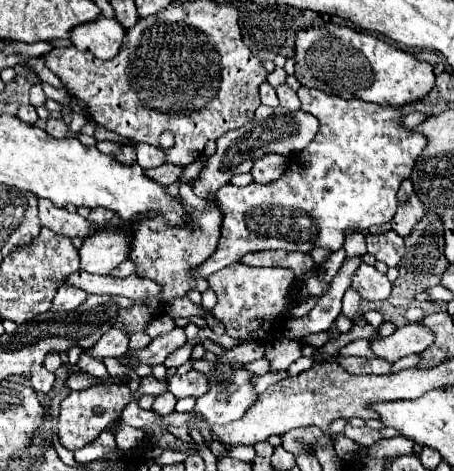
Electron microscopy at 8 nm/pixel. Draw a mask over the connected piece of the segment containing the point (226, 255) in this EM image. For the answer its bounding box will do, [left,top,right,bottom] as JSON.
[195,87,427,277]

